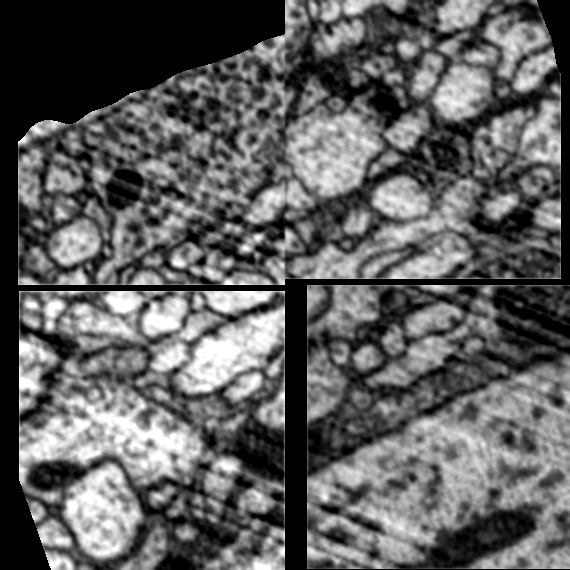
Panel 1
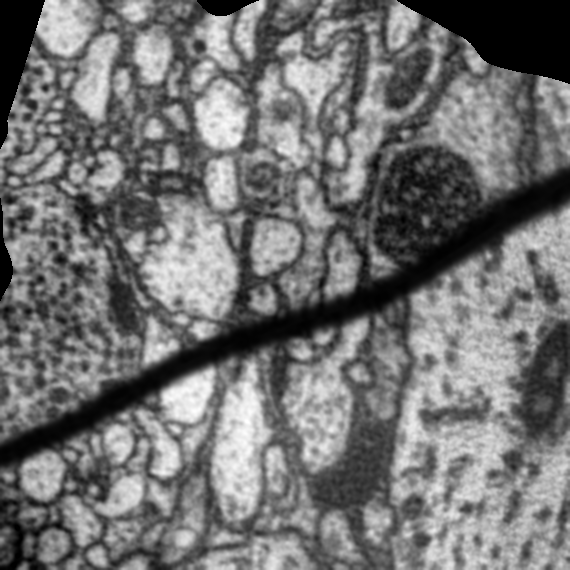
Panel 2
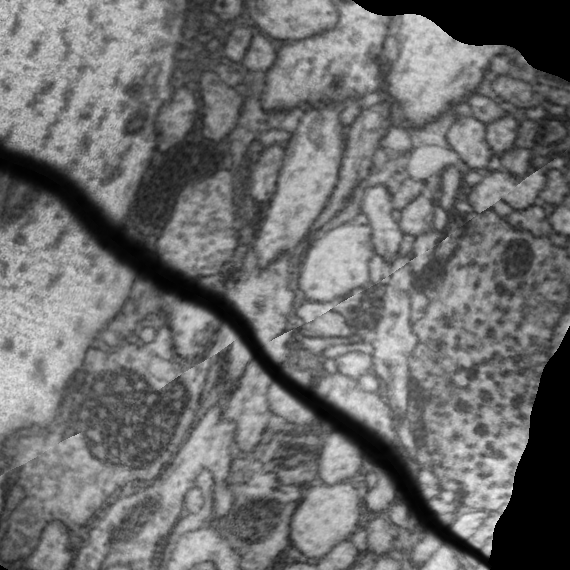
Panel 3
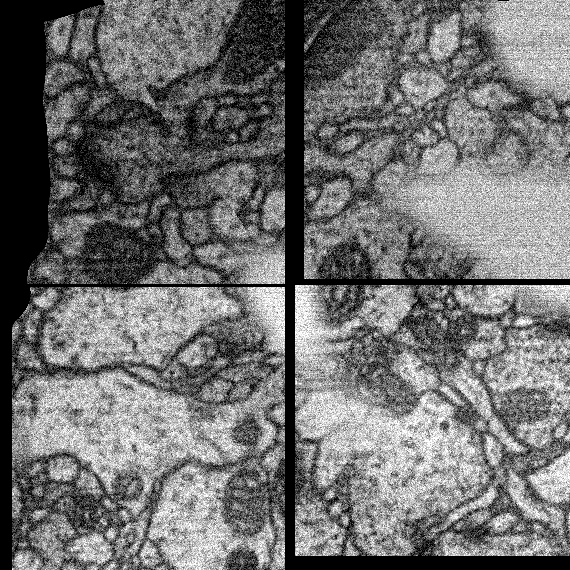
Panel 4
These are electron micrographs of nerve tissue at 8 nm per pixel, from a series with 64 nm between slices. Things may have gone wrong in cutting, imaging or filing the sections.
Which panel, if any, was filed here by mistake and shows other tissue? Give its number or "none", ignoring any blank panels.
4

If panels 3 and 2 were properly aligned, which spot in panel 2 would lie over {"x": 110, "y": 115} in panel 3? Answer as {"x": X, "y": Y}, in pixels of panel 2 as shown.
{"x": 437, "y": 513}

